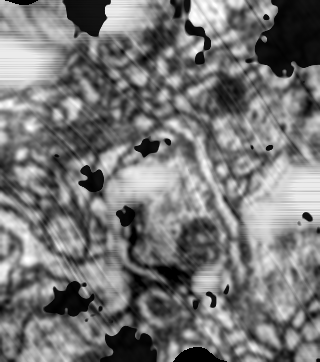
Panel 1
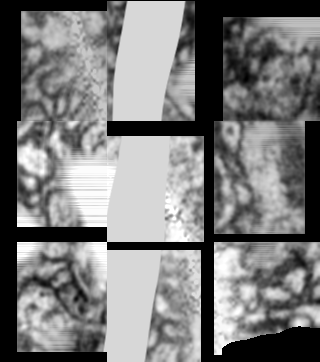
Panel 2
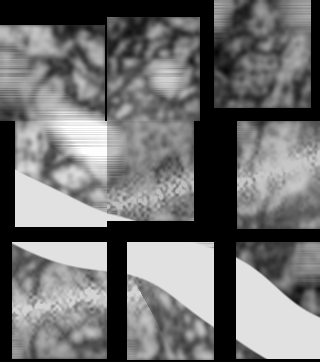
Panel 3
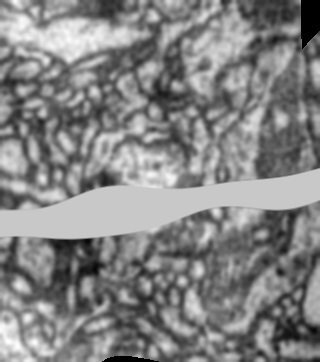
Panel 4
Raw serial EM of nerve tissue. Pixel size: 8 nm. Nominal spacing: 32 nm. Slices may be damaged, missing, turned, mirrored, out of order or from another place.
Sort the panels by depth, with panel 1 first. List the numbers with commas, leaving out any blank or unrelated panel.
1, 2, 3, 4

